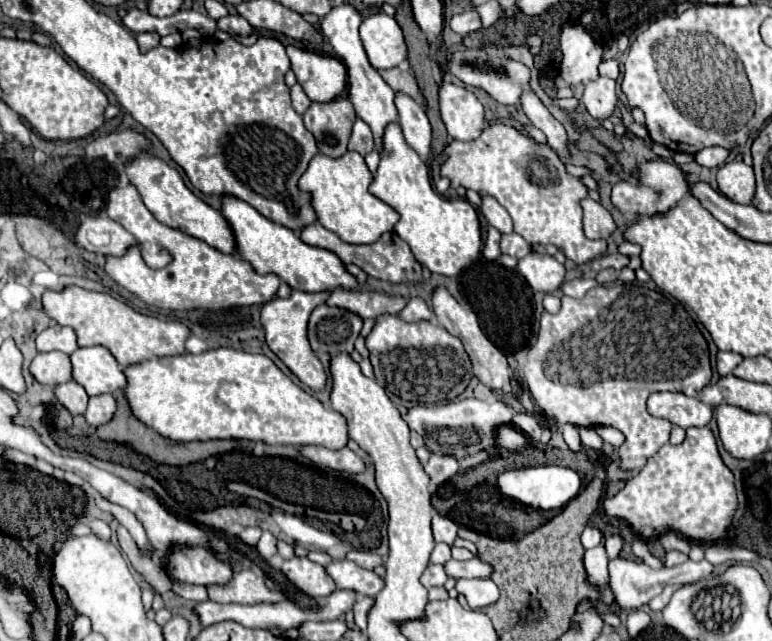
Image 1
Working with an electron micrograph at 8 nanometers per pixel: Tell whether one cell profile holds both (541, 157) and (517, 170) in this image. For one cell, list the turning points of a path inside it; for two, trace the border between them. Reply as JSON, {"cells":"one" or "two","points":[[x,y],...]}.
{"cells":"one","points":[[527,158]]}

